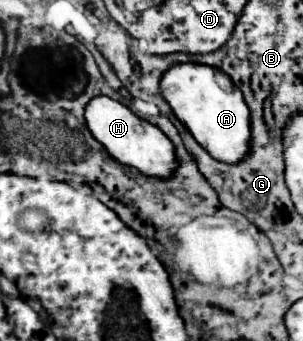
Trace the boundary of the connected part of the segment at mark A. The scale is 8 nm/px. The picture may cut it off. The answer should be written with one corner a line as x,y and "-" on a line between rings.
178,64
166,70
160,86
162,96
172,106
176,118
212,158
226,164
238,164
250,154
250,108
238,86
234,86
222,70
206,64

